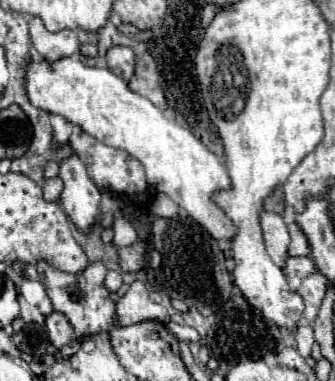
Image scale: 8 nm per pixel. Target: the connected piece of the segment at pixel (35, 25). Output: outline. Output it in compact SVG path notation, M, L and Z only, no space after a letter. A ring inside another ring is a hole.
M40 17L30 19L30 37L32 45L42 55L44 61L58 61L62 57L70 57L80 51L80 43L74 31L64 29L58 33L50 33L46 31Z

